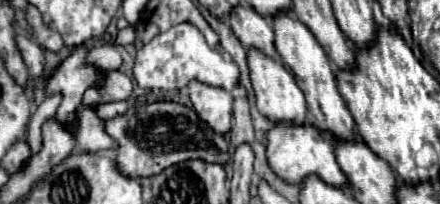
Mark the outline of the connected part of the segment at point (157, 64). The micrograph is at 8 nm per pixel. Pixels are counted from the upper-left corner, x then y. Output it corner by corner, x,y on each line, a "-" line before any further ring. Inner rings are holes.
189,22
161,32
147,46
143,46
135,56
133,74
137,84
145,90
181,90
191,80
199,80
203,84
221,86
223,90
231,92
239,84
239,66
209,48
203,34
199,34
199,30
195,30
195,26

